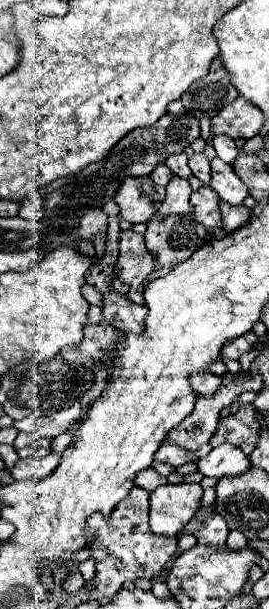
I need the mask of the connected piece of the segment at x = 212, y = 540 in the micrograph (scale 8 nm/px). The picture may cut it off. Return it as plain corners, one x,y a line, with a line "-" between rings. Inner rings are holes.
215,508
209,510
209,514
203,520
203,528
195,532
195,538
199,544
225,544
229,534
229,526
223,520
221,514
215,512

